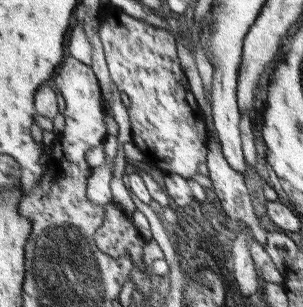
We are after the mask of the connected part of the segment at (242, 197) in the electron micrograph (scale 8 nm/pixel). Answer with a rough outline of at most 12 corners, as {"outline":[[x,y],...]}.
{"outline":[[216,137],[208,177],[227,216],[244,221],[264,246],[268,231],[254,214],[244,176],[230,167]]}

